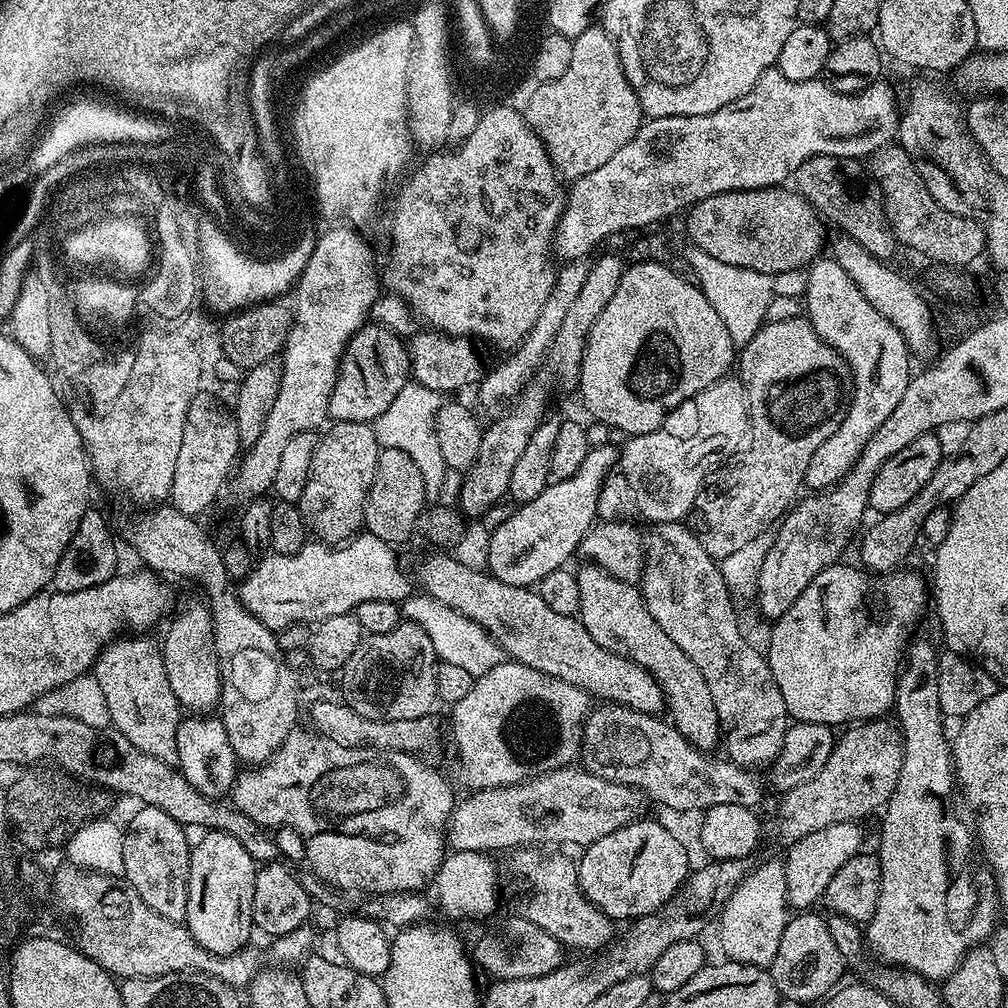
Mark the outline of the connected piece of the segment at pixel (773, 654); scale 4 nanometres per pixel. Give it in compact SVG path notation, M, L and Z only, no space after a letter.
M834 563L819 572L814 582L802 590L794 606L790 606L790 610L786 610L786 614L782 614L782 618L771 625L772 641L766 649L766 659L785 699L785 710L796 722L805 720L837 726L843 720L863 722L883 717L887 713L884 711L887 708L889 711L896 702L896 677L902 664L902 649L906 644L900 632L906 631L923 614L924 607L930 604L929 585L928 588L924 585L918 573L893 571L885 575L880 584L880 592L884 595L884 612L888 615L884 632L864 632L869 577L859 567L851 568L844 563Z

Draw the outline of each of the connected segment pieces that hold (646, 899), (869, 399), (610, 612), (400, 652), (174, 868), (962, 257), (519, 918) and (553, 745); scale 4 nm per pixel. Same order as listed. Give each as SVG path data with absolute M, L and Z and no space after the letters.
M648 819L635 820L632 824L614 830L614 834L606 834L606 838L598 838L598 842L583 849L584 857L578 860L579 886L585 898L616 922L632 922L641 916L659 913L681 891L690 876L688 852L680 845L679 838L670 829L663 828L658 821Z
M817 259L807 275L806 318L852 369L852 401L848 404L846 418L842 418L838 430L814 450L814 458L810 458L804 475L804 484L812 487L809 489L827 490L851 470L862 450L866 450L866 442L870 442L874 430L890 418L894 406L898 406L902 394L906 394L910 353L900 331L866 302L862 290L858 290L835 260Z
M585 563L583 567L581 572L575 573L578 594L580 595L578 619L590 634L590 638L594 638L594 642L598 642L598 646L609 648L612 652L619 652L621 656L626 656L634 663L641 664L660 683L660 688L664 691L667 711L669 713L672 711L671 723L675 724L677 730L682 734L682 738L691 742L699 752L711 753L716 750L712 748L718 746L720 748L722 731L718 711L715 710L714 706L714 698L710 694L710 686L707 685L698 667L694 666L694 662L678 648L677 643L654 620L650 610L644 604L641 589L636 584L627 584L610 574L606 574L606 570L602 570L594 564Z
M401 622L384 634L365 635L342 669L344 676L343 703L371 720L413 720L429 715L436 699L436 666L438 657L434 644L422 626Z
M151 806L137 807L137 812L132 816L132 829L124 832L124 866L122 869L123 879L127 880L129 886L138 892L150 909L162 918L183 921L188 915L188 871L190 870L190 840L186 835L184 825L174 822L166 810Z
M887 146L873 152L870 156L872 168L870 175L881 196L884 197L884 212L888 215L888 225L892 234L901 245L913 248L920 256L933 260L940 266L964 266L972 264L986 252L984 230L973 220L962 218L958 214L950 214L950 210L942 210L938 202L926 190L926 182L918 174L914 162L899 146Z
M522 914L508 917L500 926L496 927L494 931L486 931L474 944L474 948L470 950L475 965L480 967L490 976L491 979L514 981L522 978L544 977L548 973L552 973L559 969L565 960L565 949L559 941L536 926L534 922L530 922Z
M501 662L494 666L489 672L482 673L476 677L476 684L470 690L470 694L466 694L466 698L462 698L462 702L451 705L452 712L452 740L456 743L456 752L460 755L460 768L464 771L464 776L468 779L469 789L481 790L484 788L506 788L509 784L523 784L526 778L533 776L543 776L546 770L553 768L566 768L573 763L572 760L581 755L582 752L582 725L585 723L586 717L590 711L590 697L578 686L562 682L553 676L542 674L538 670L534 670L525 664L515 662Z

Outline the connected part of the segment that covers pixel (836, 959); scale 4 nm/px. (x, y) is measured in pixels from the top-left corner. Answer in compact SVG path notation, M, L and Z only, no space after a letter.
M804 910L789 919L770 967L777 992L785 1001L793 1000L796 1004L825 999L841 983L840 975L846 971L842 954L838 954L838 946L834 946L834 938L830 938L827 919L814 913Z

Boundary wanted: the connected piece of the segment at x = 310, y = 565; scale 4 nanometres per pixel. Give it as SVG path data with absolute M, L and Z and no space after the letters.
M360 534L343 546L307 542L289 556L268 554L239 581L239 601L254 618L273 630L349 615L364 602L403 602L408 599L410 589L408 576L400 569L396 552L393 545L382 542L374 534Z

